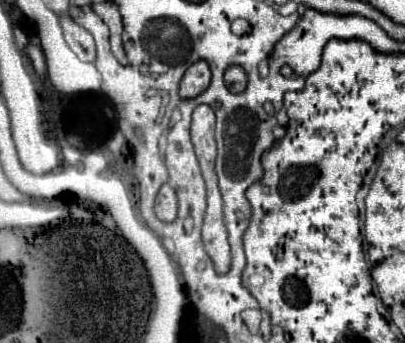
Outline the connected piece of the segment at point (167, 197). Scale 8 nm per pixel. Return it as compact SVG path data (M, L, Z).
M162 185L156 197L156 217L160 221L174 221L176 219L176 211L178 211L178 199L176 199L176 191L170 185Z

